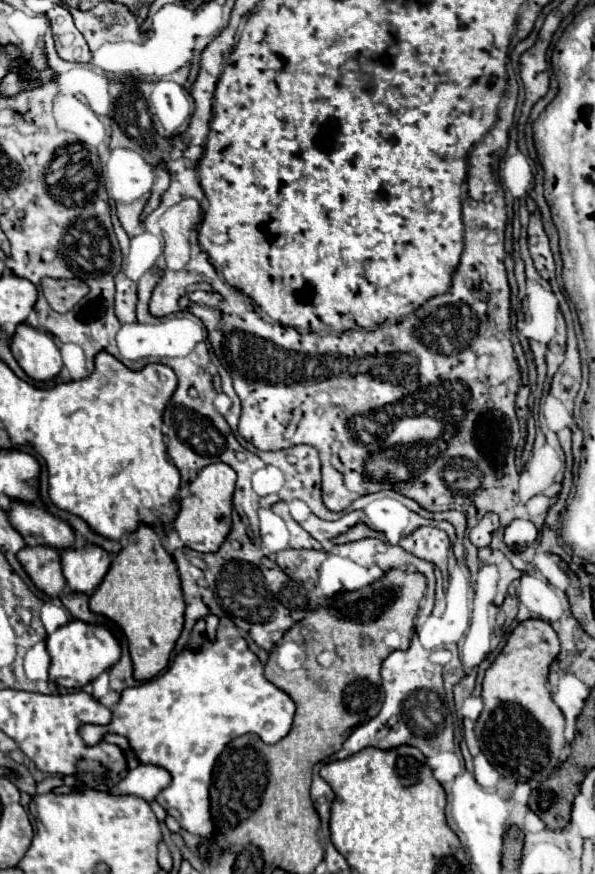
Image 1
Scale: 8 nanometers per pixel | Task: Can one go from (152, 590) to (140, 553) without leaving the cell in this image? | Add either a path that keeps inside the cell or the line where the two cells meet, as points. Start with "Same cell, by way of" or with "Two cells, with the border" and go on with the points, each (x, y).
Same cell, by way of (146, 571)

